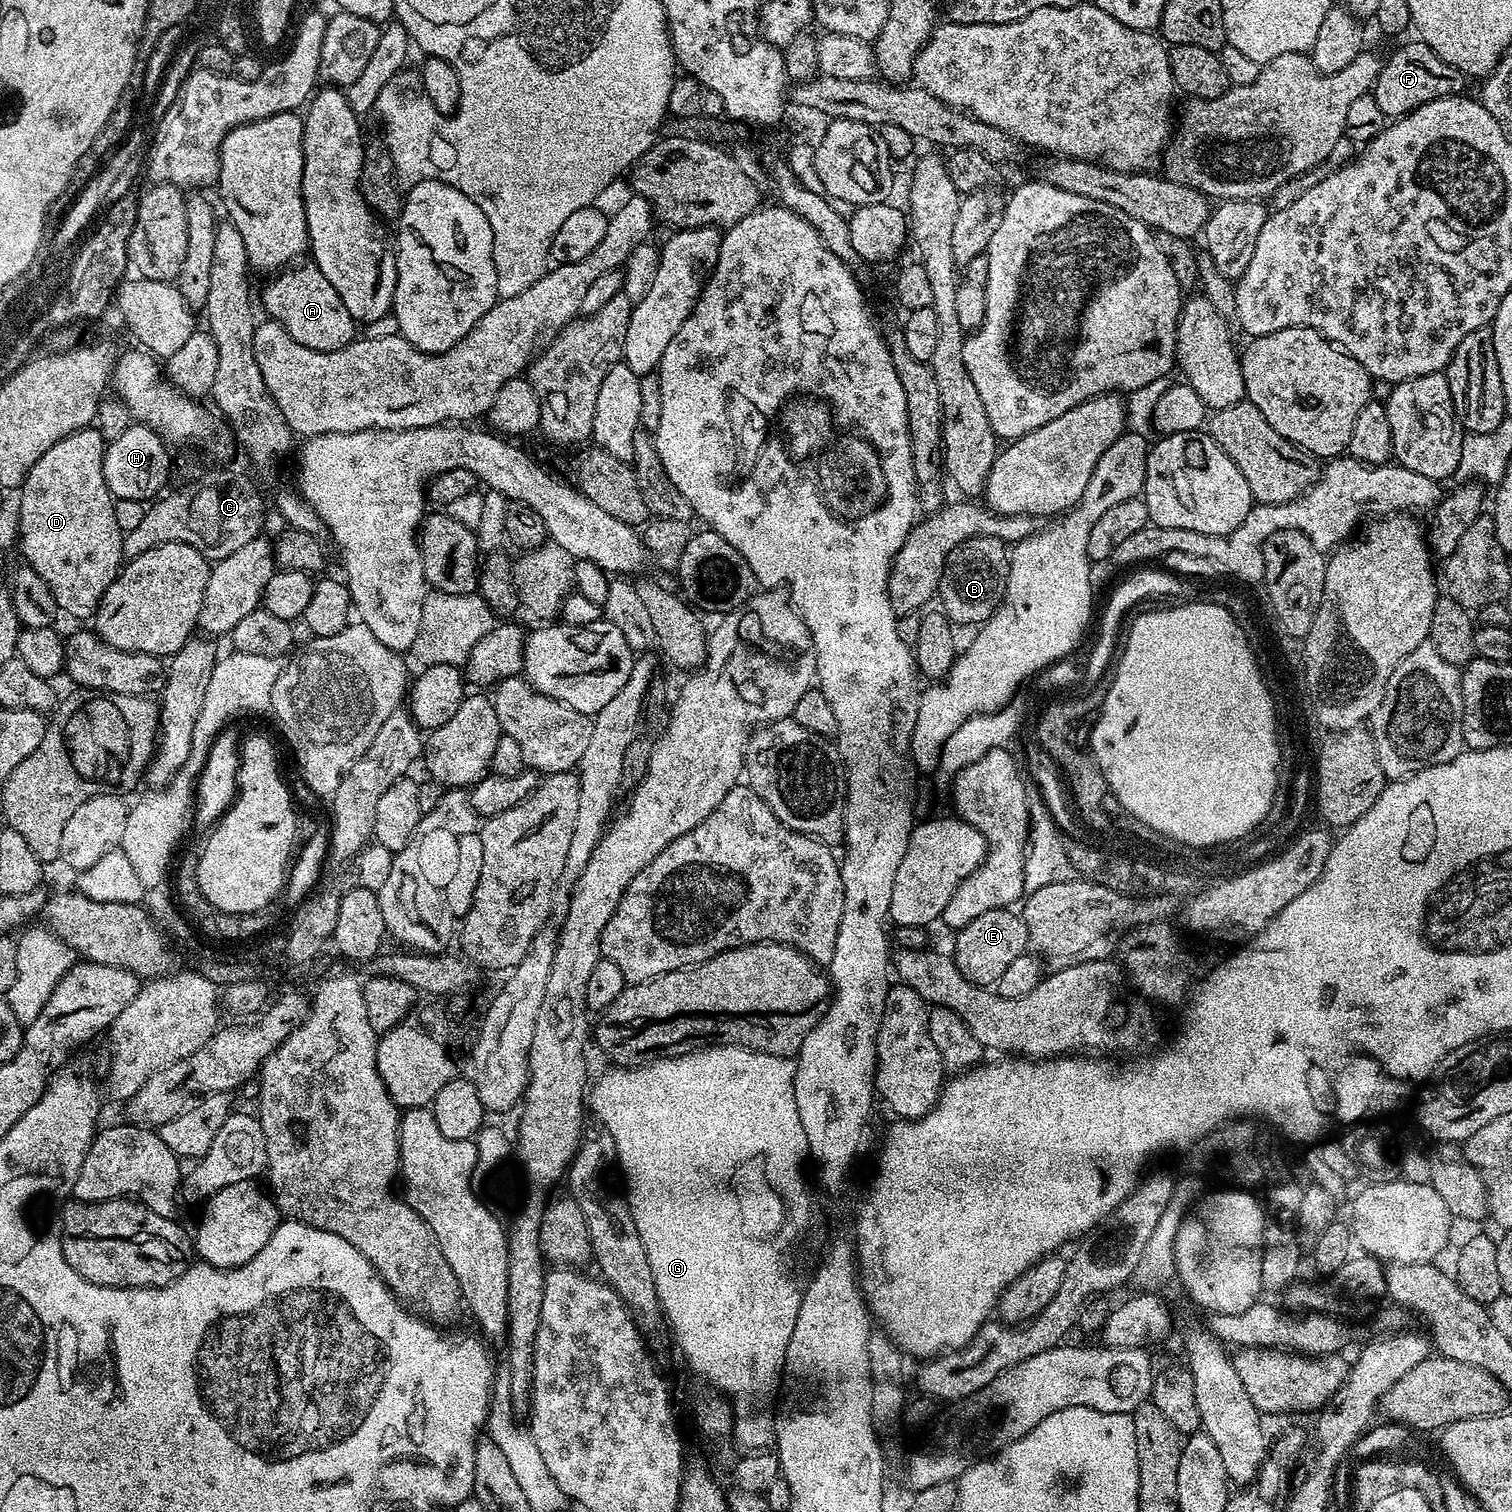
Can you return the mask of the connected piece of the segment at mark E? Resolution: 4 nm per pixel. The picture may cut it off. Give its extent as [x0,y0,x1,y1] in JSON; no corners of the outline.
[950,908,1028,985]

